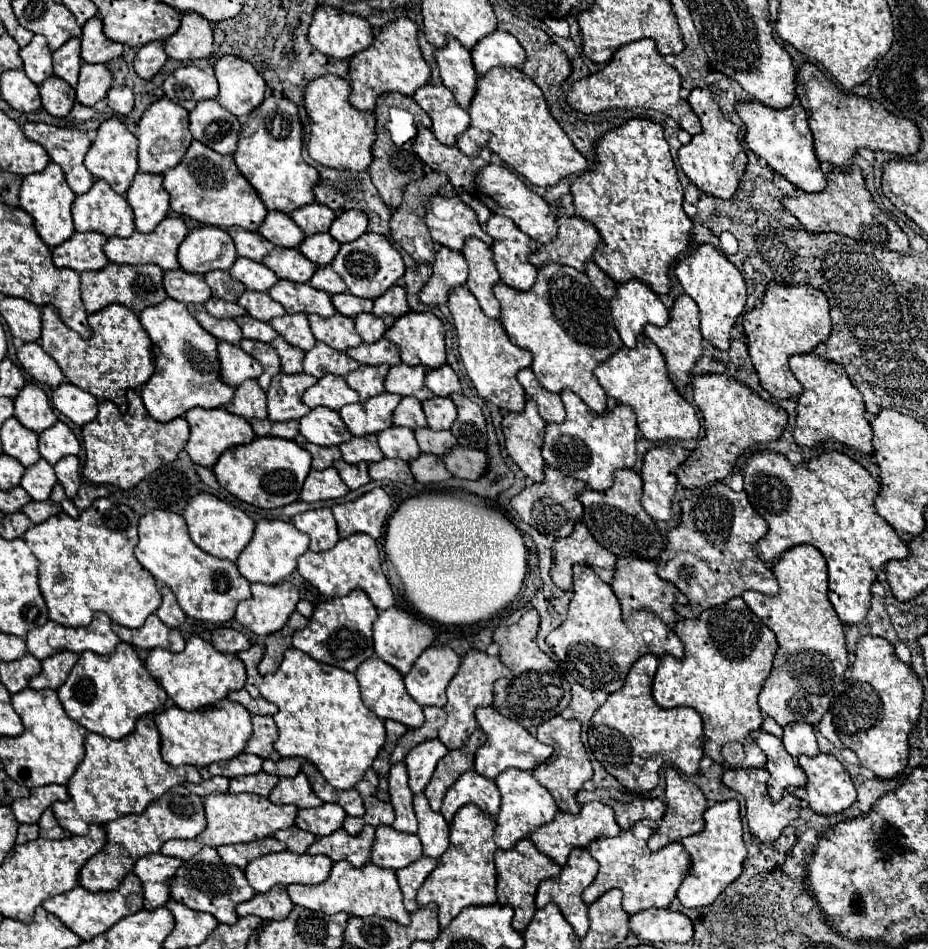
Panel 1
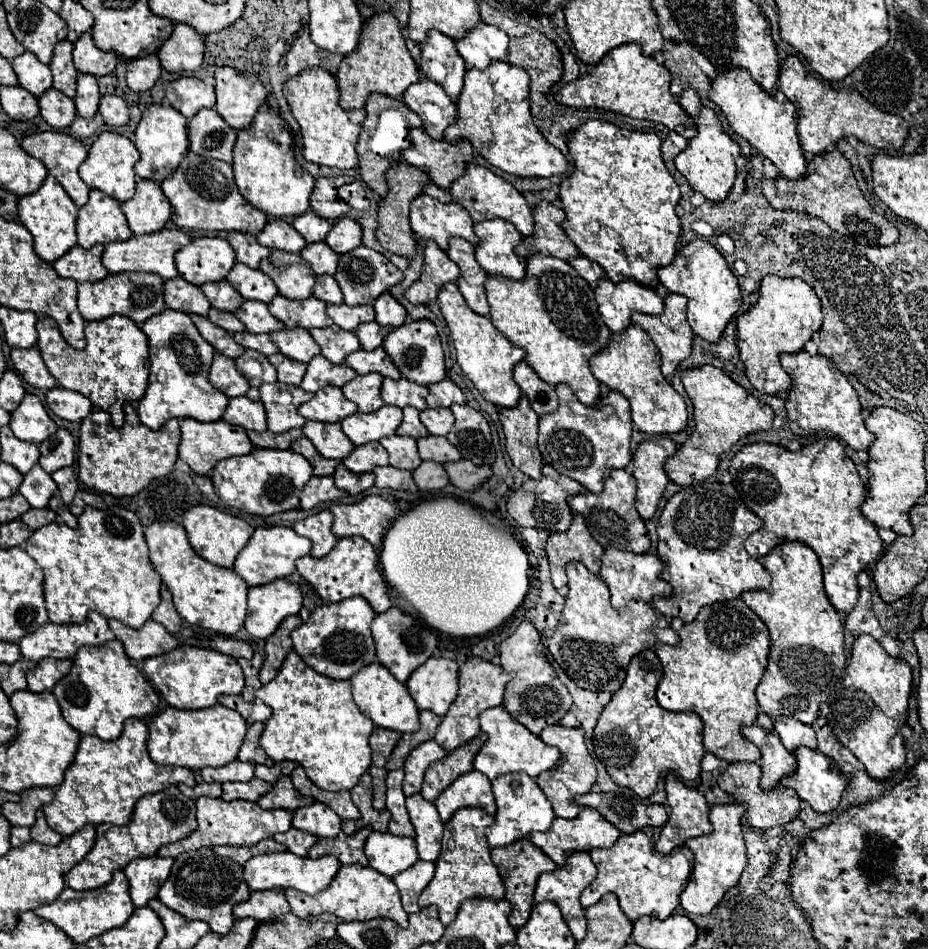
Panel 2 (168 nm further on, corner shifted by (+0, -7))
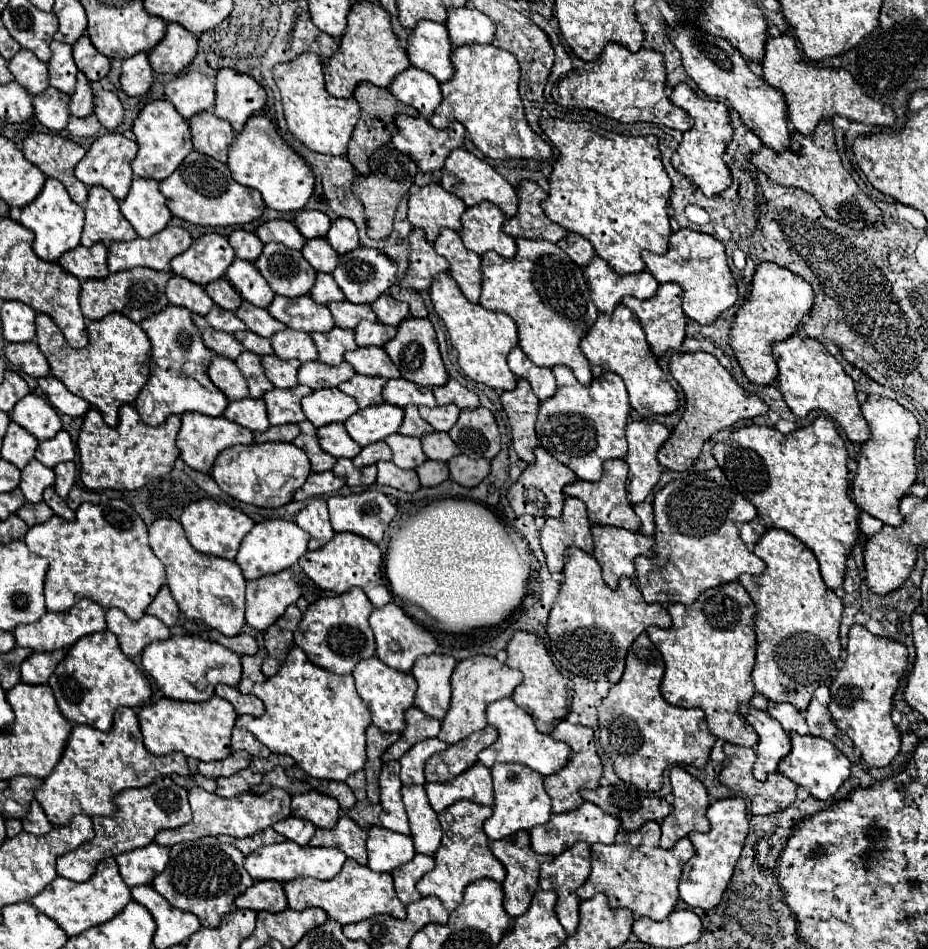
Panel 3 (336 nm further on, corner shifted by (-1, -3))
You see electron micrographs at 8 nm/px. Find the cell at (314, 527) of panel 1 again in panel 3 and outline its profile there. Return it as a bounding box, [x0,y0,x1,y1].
[296,499,334,549]

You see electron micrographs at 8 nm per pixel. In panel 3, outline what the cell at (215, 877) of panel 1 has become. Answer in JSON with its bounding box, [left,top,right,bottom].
[152,837,254,929]

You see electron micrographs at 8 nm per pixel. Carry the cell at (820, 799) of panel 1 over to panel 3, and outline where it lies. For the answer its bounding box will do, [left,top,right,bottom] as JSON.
[778,733,850,801]

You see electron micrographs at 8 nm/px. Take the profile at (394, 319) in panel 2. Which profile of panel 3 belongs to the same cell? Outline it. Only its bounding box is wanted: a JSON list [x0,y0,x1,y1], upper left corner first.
[372,293,408,327]

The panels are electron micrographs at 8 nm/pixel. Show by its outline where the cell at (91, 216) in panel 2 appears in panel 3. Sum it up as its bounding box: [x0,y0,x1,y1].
[82,187,136,247]

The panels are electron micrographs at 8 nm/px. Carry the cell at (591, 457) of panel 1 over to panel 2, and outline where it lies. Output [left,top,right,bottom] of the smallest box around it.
[539,385,631,491]

